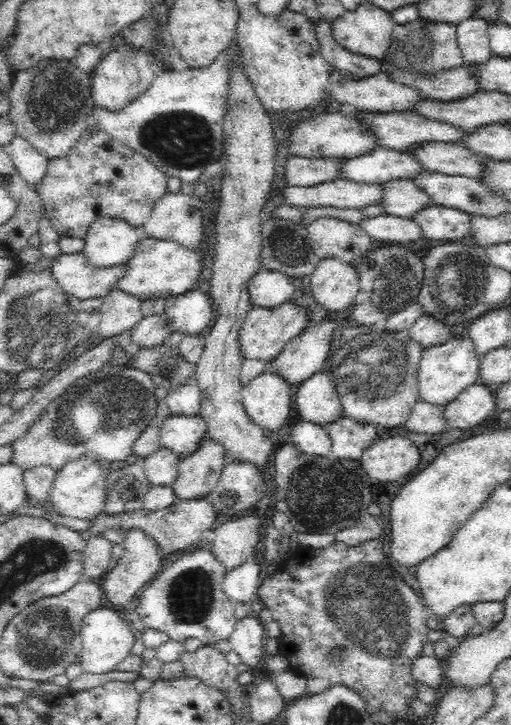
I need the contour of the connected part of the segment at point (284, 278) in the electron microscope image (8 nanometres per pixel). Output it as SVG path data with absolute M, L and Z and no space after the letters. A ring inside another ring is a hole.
M262 269L250 280L250 301L253 306L276 308L294 296L292 278L280 271Z

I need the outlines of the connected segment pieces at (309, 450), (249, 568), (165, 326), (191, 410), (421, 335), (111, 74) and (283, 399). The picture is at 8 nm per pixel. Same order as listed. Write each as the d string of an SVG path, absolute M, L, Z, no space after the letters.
M298 423L292 432L292 445L302 455L326 457L331 455L332 441L324 427L310 423Z
M251 558L233 572L228 572L223 581L226 596L233 603L240 604L248 604L255 600L263 579L263 566Z
M165 314L143 317L130 330L131 339L140 349L160 346L173 332Z
M186 380L176 390L162 392L168 409L174 416L196 416L201 408L200 387L194 380Z
M430 315L420 316L408 331L410 338L417 342L423 350L440 346L452 339L450 327Z
M116 48L108 52L89 73L92 99L97 106L110 112L122 112L126 106L148 91L156 75L157 71L146 52L135 48Z
M271 370L243 385L241 403L250 423L268 433L278 432L290 416L290 384Z

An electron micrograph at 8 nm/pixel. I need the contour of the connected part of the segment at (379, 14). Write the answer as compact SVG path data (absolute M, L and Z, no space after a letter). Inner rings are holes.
M362 4L355 12L347 12L332 23L334 40L346 50L383 60L390 48L396 23L390 13Z

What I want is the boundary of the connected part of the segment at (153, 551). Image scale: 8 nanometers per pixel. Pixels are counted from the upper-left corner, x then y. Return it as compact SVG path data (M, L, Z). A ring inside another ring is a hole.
M129 529L122 544L122 558L114 561L112 569L104 576L102 583L104 603L118 608L119 612L125 614L137 602L140 590L159 574L163 558L154 541L140 529Z

